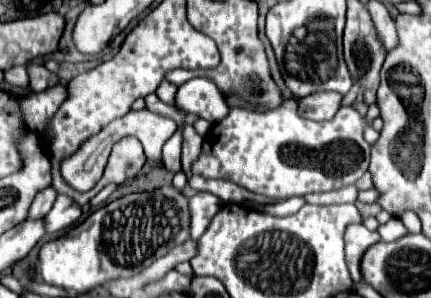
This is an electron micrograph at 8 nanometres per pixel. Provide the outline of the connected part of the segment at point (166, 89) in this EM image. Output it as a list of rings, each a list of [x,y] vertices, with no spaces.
[[[163,82],[163,84],[159,84],[159,88],[157,88],[157,92],[155,92],[157,96],[159,96],[159,100],[163,100],[165,104],[169,104],[169,106],[173,106],[173,108],[177,108],[177,104],[175,104],[175,94],[177,94],[177,86],[173,86],[171,82]]]

